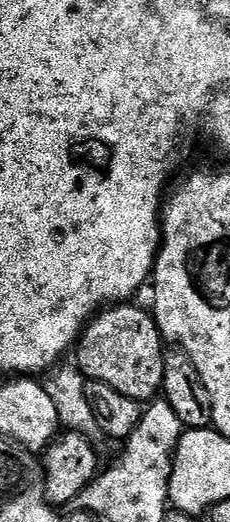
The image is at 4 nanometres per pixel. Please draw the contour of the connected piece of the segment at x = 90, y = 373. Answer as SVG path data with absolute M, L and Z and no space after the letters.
M123 302L113 306L106 306L91 319L82 330L76 345L78 360L76 366L82 371L87 381L104 382L104 386L112 386L112 390L120 390L124 398L132 398L139 402L149 402L162 391L164 382L164 366L166 352L160 330L156 326L153 315L142 308L137 308L134 302Z

